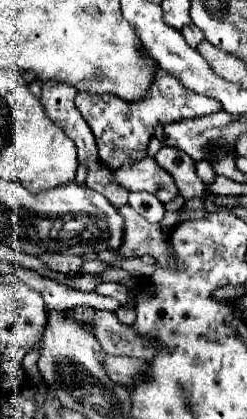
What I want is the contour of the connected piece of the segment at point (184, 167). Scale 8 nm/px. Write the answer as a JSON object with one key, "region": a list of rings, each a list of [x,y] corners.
{"region":[[[165,146],[155,154],[155,162],[169,176],[173,176],[173,180],[175,180],[175,184],[179,188],[179,194],[185,200],[205,194],[205,186],[195,174],[195,162],[185,152],[179,152],[177,148]]]}

